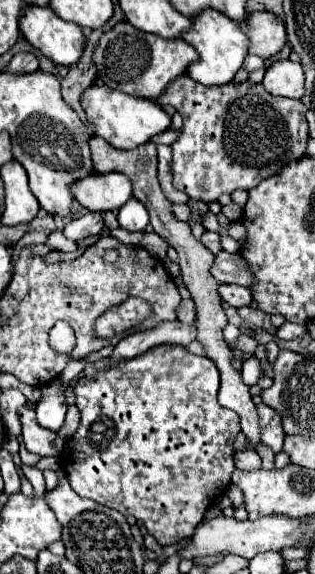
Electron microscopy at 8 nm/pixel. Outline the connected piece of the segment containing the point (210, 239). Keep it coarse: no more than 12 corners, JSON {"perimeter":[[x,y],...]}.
{"perimeter":[[205,232],[201,242],[219,254],[221,236],[217,232]]}

